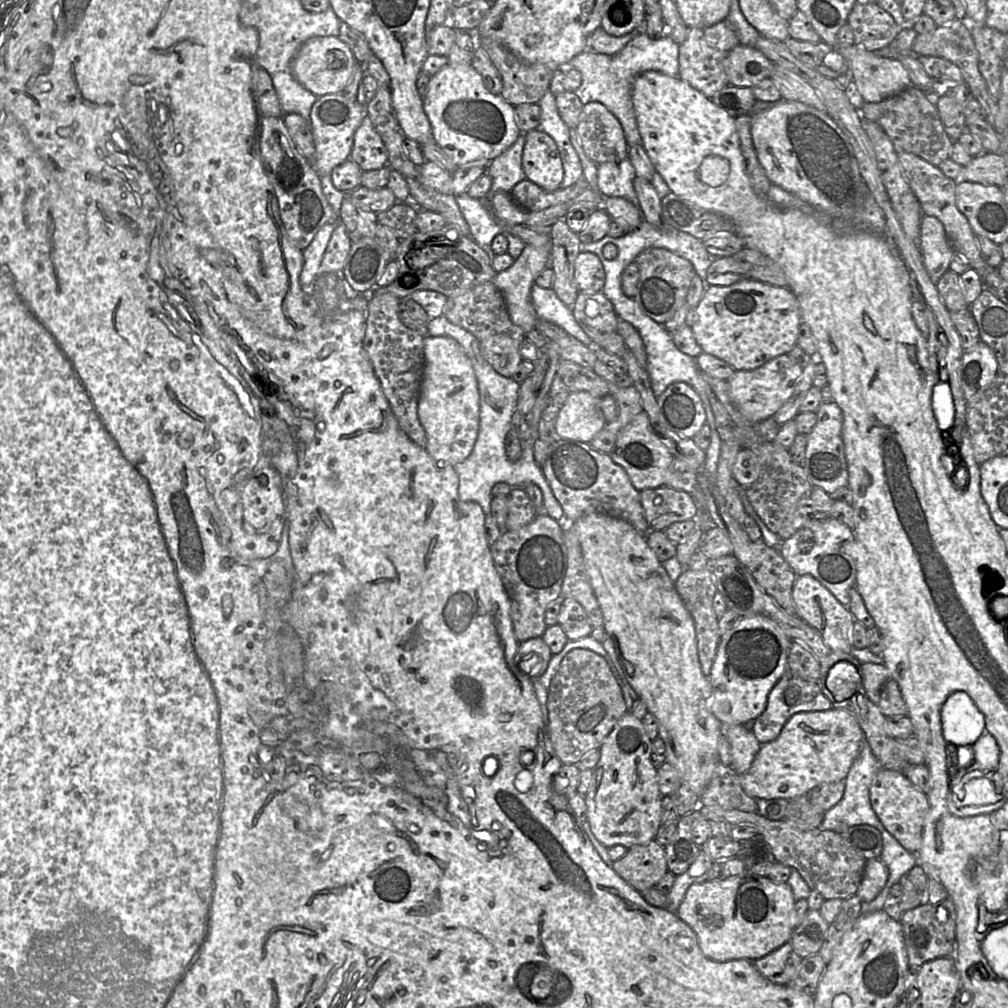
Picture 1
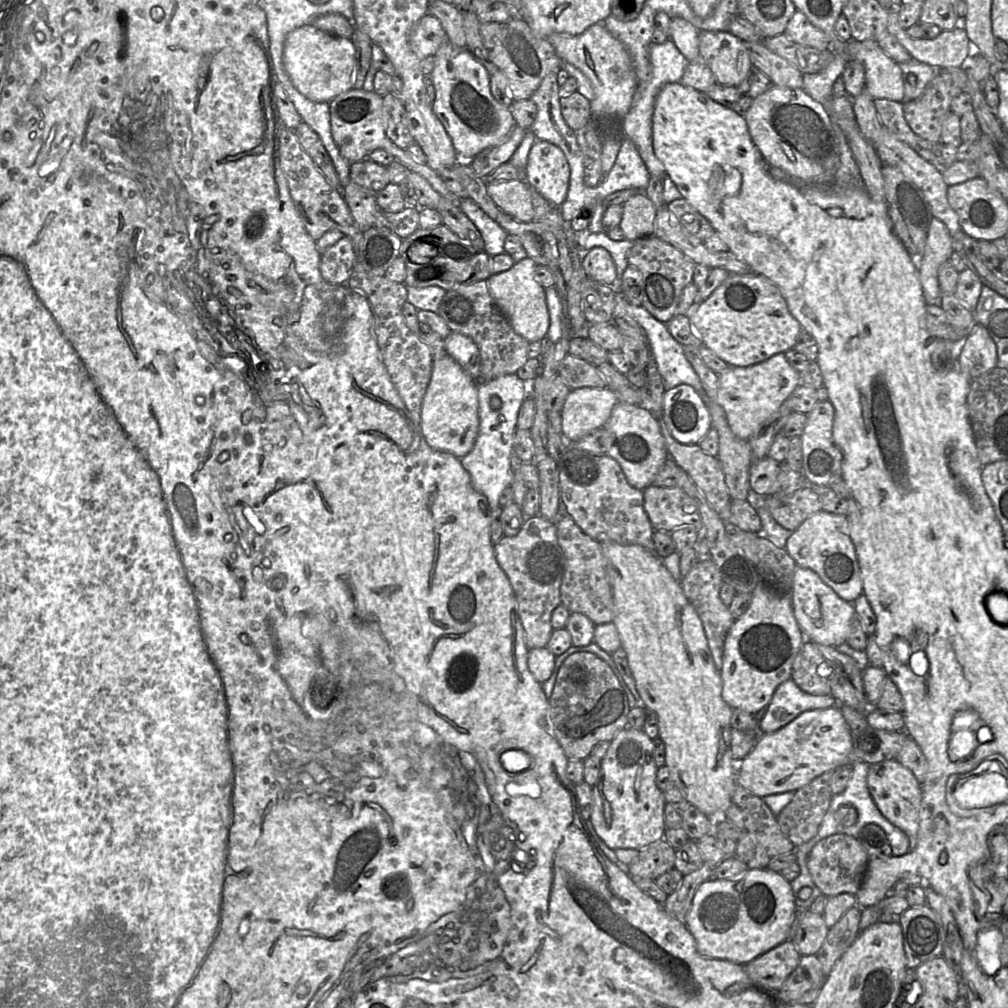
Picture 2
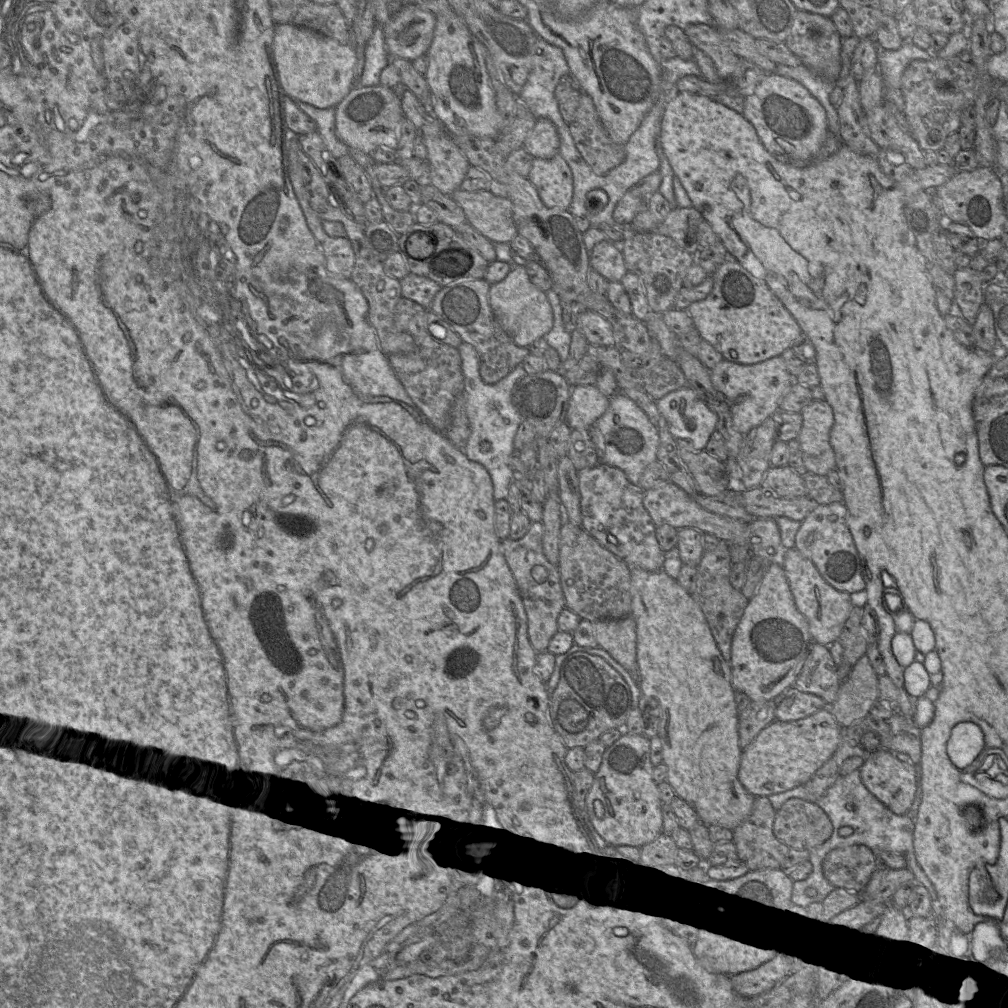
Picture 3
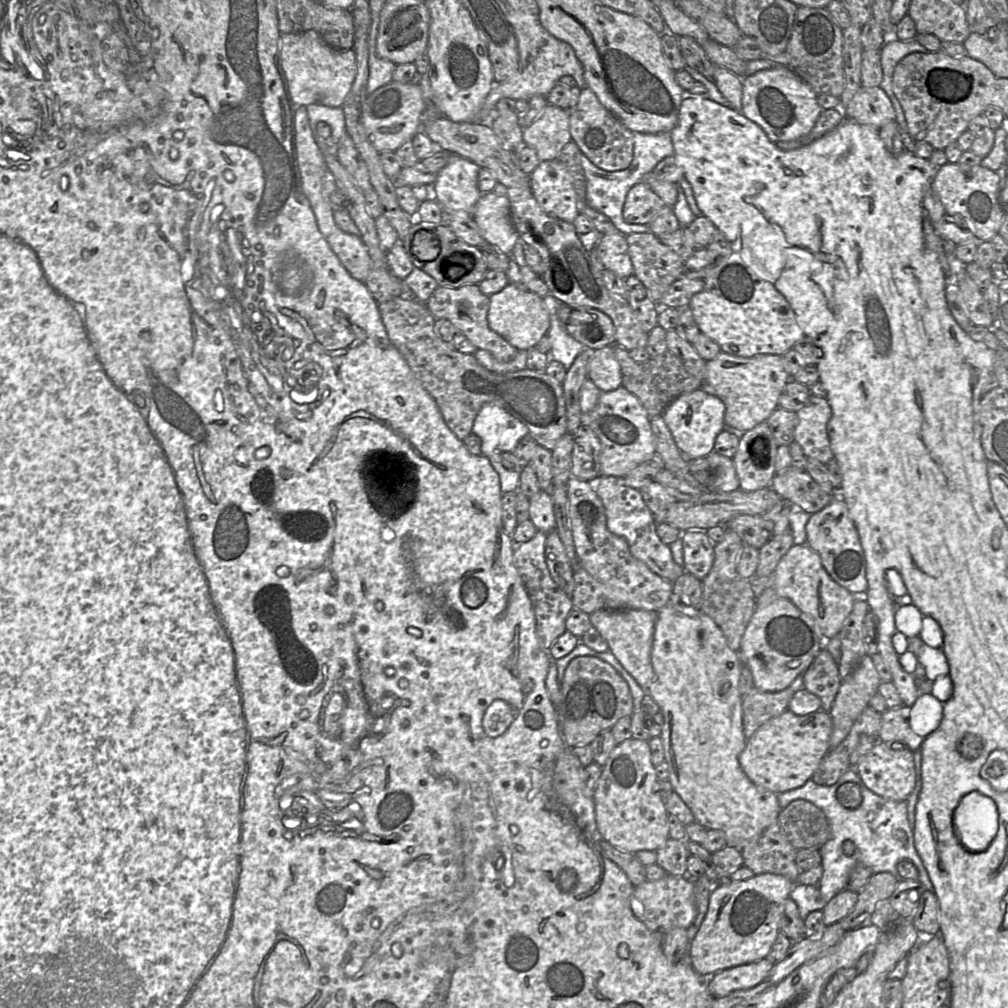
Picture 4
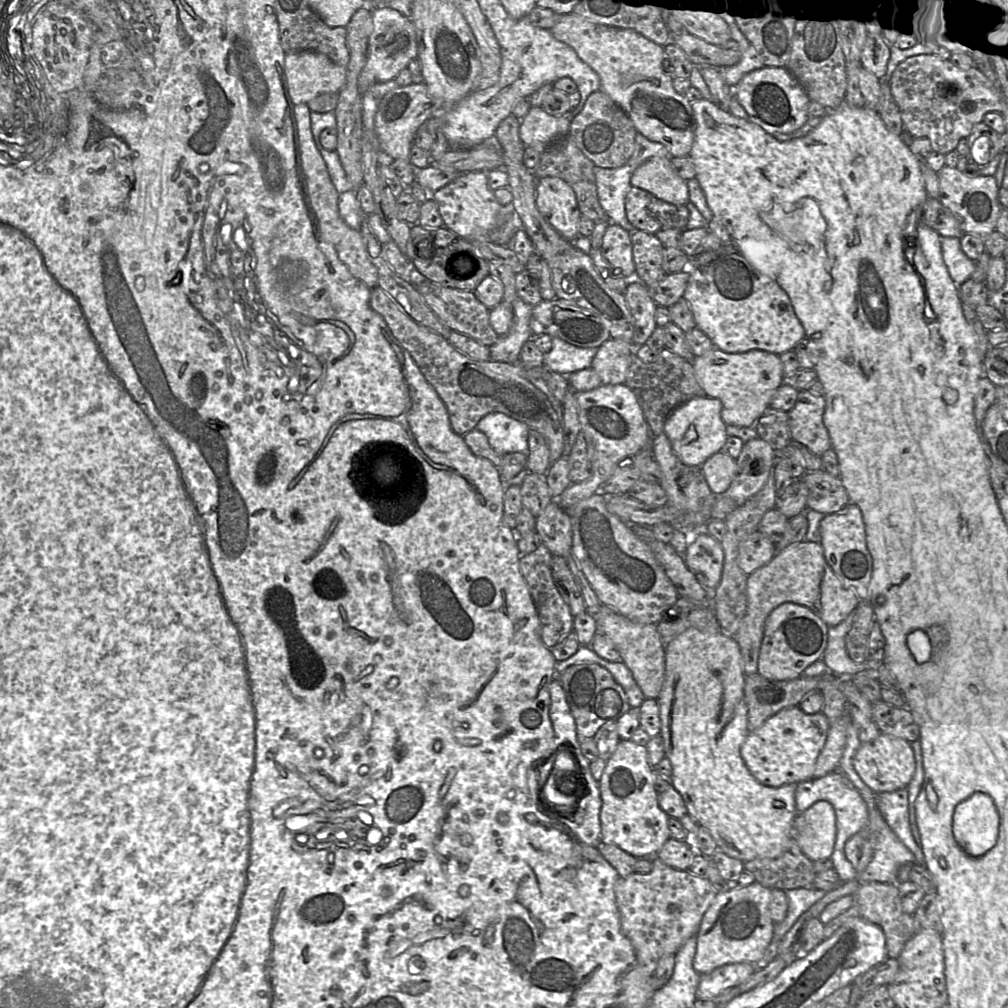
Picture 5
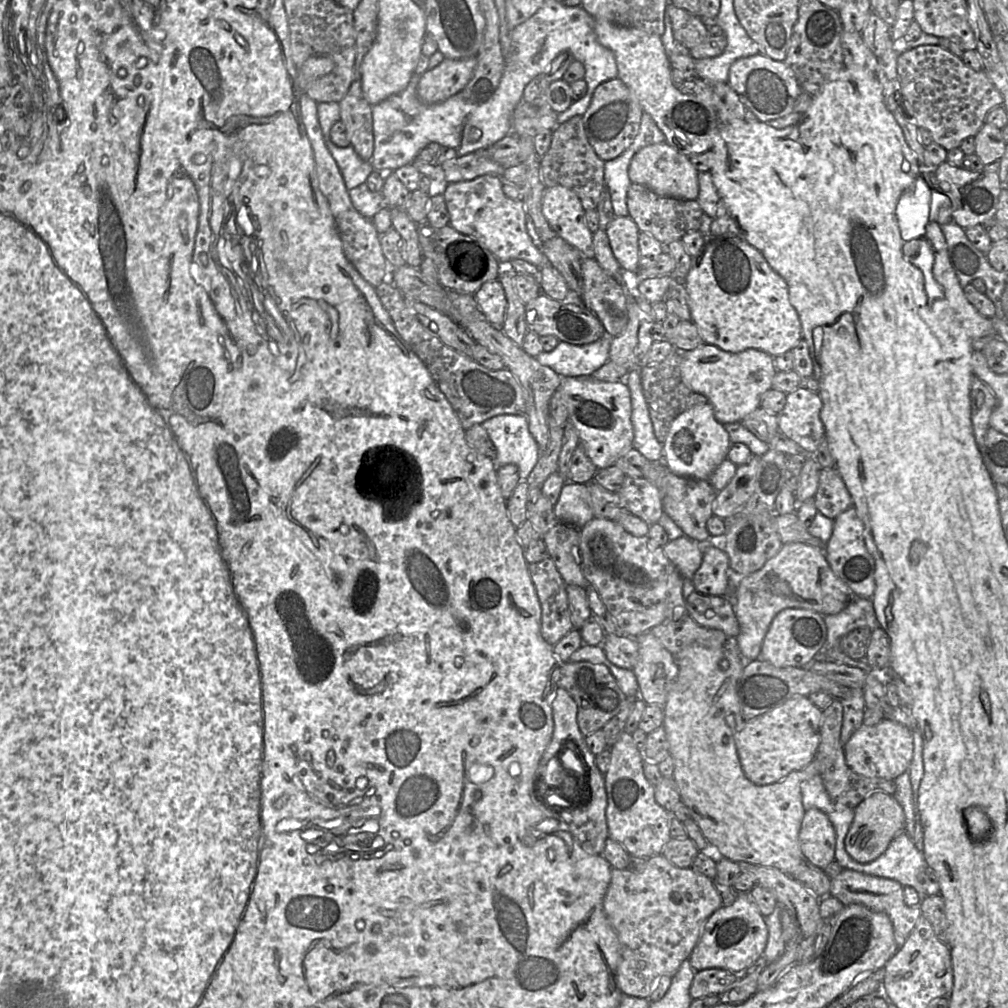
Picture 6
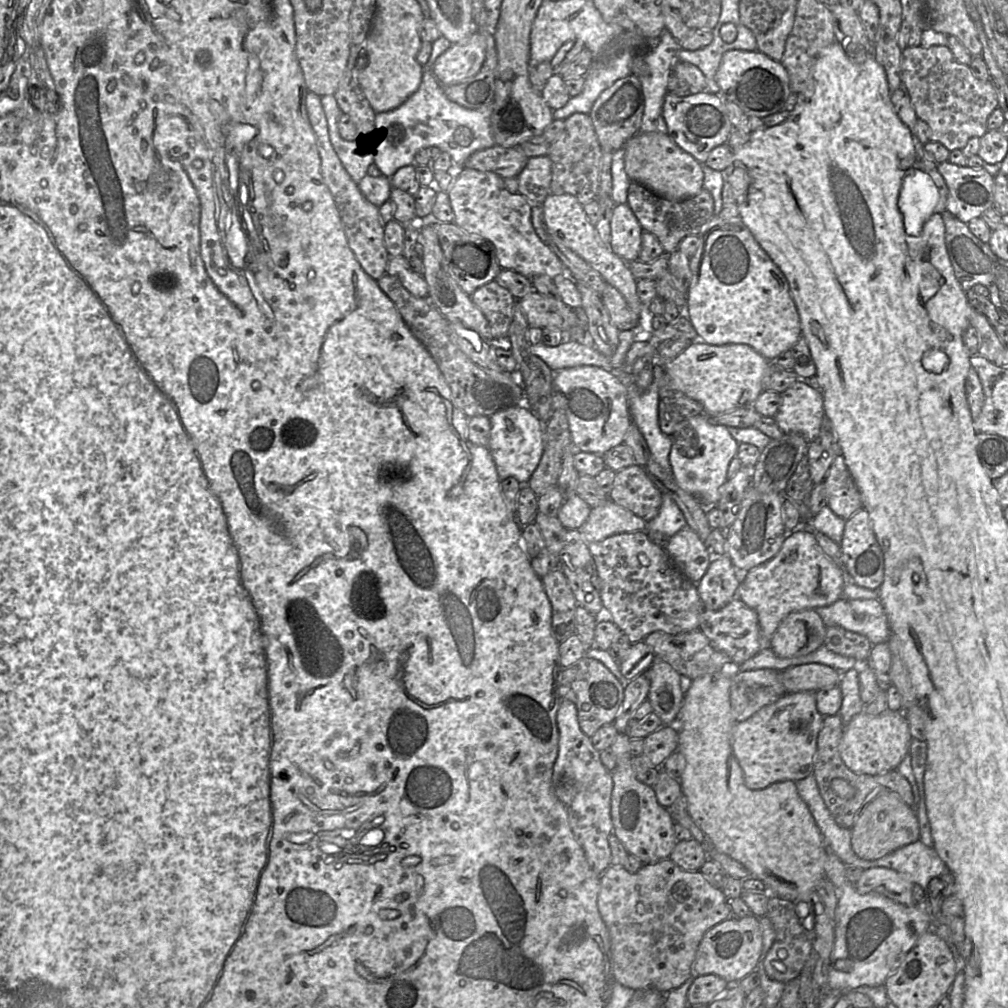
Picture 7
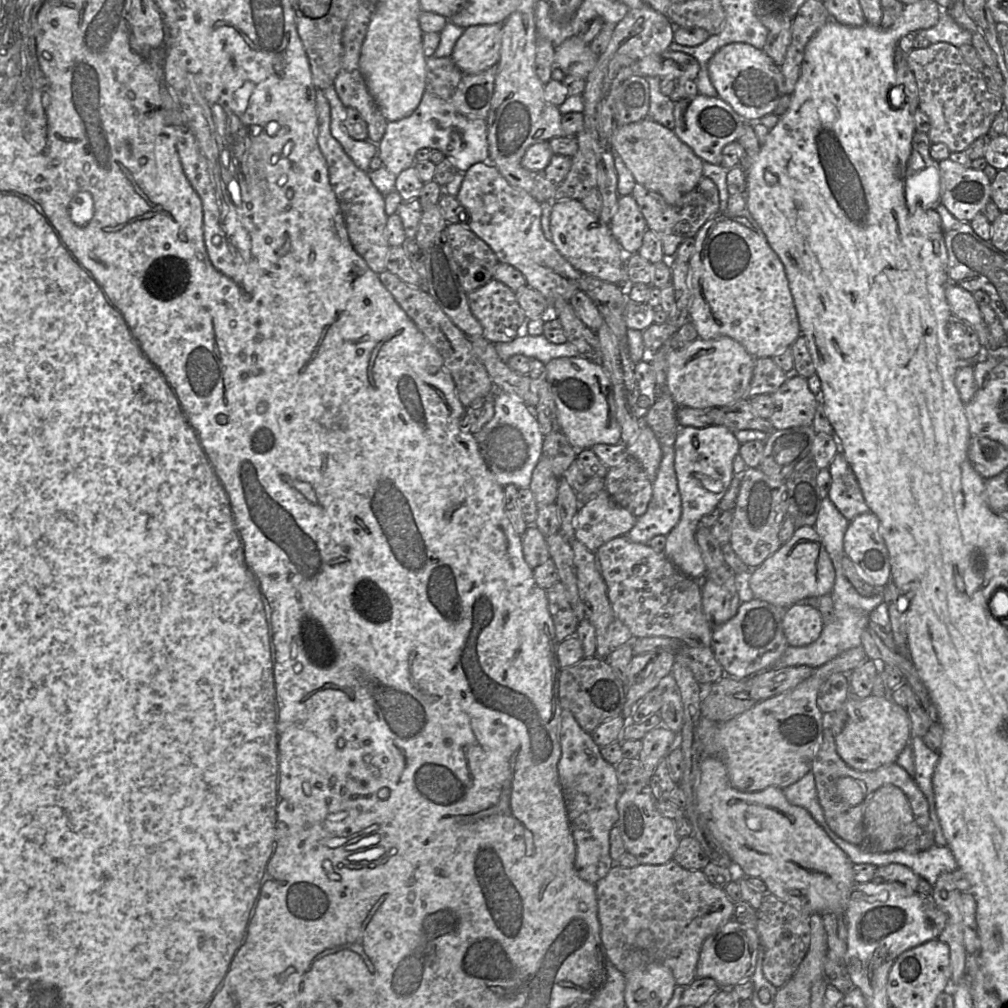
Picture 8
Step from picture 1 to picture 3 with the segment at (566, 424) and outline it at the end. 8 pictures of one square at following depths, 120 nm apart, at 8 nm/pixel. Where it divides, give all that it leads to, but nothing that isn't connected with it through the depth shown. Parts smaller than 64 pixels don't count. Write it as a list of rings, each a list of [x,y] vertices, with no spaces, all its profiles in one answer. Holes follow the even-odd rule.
[[[579,385],[571,390],[566,423],[572,430],[591,427],[607,410],[610,397],[605,396],[595,385]]]

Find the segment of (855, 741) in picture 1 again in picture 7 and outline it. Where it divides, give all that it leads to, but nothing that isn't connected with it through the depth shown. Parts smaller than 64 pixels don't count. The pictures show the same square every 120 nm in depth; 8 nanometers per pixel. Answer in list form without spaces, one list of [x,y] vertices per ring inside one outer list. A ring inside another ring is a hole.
[[[801,691],[785,694],[747,720],[736,723],[732,749],[742,768],[745,785],[752,790],[761,790],[777,782],[797,782],[813,773],[823,718],[816,707],[816,692]]]

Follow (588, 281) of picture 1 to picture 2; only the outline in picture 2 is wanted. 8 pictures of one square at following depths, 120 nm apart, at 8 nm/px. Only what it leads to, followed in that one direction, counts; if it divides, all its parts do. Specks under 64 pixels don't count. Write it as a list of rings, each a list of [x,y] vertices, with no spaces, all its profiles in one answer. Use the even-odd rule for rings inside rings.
[[[593,247],[584,252],[581,264],[587,279],[610,286],[617,278],[614,261],[603,247]]]

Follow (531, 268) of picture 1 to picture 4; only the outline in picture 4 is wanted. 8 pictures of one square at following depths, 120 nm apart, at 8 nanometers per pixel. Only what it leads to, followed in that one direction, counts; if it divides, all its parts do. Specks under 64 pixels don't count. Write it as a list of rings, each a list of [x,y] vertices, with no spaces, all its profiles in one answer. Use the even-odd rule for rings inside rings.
[[[508,283],[501,291],[489,296],[487,314],[489,327],[518,350],[529,350],[547,335],[550,316],[543,298],[524,286]]]

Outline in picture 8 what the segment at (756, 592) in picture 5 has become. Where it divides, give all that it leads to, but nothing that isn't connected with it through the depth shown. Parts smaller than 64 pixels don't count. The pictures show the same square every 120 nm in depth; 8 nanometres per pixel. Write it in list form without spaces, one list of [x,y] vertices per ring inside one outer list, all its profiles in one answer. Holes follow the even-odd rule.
[[[813,526],[797,527],[789,540],[759,566],[741,578],[751,597],[773,605],[788,608],[810,597],[819,597],[832,591],[835,579],[833,563]]]

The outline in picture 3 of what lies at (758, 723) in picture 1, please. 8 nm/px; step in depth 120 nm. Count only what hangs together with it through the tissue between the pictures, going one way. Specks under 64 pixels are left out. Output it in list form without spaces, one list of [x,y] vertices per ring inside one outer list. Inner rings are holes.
[[[795,686],[784,691],[782,696],[775,711],[775,718],[778,721],[788,722],[803,719],[819,710],[829,708],[821,697],[801,692]]]

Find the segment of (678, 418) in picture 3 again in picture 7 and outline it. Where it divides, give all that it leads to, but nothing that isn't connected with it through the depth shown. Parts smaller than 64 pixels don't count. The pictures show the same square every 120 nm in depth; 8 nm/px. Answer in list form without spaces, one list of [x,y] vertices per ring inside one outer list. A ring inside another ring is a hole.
[[[706,414],[690,417],[675,426],[669,454],[672,473],[677,485],[696,497],[704,507],[716,506],[721,487],[727,481],[730,461],[736,456],[739,443],[725,425],[712,424]]]

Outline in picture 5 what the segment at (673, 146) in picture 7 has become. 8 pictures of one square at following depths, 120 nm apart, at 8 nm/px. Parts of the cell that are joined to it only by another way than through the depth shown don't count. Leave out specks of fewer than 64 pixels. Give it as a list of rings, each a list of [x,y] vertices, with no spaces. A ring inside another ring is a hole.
[[[671,156],[646,160],[633,172],[631,185],[674,205],[690,202],[688,181],[676,173]]]

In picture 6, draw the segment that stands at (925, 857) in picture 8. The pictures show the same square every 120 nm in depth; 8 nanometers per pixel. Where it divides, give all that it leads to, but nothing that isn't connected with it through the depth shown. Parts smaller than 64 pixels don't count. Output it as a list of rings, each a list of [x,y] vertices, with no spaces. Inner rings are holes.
[[[906,832],[899,833],[886,851],[867,864],[860,863],[861,873],[893,879],[903,887],[912,886],[923,895],[923,872],[927,864],[922,851],[918,850]]]

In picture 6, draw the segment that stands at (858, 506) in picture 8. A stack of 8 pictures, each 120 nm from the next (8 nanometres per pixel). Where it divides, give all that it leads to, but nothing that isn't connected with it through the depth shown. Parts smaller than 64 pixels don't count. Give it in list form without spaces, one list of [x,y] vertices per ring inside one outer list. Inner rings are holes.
[[[835,467],[821,469],[814,501],[817,510],[832,520],[852,506],[852,498]]]

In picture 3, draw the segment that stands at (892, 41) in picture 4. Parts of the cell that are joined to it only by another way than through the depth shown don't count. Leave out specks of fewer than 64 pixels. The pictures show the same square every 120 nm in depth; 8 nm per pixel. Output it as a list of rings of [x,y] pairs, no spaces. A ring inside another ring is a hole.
[[[904,41],[897,50],[879,49],[878,70],[884,82],[884,100],[894,103],[904,112],[904,97],[901,90],[901,76],[906,66],[913,60],[930,60],[935,56],[931,51],[917,47],[911,41]]]

